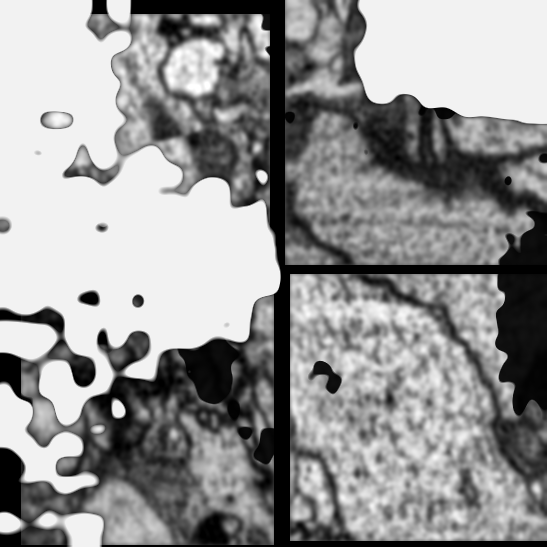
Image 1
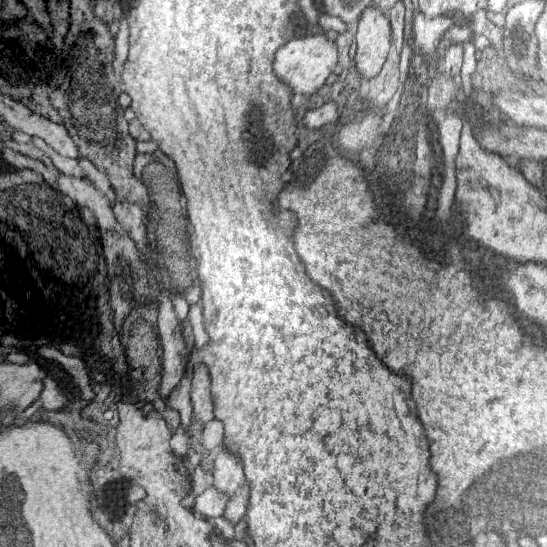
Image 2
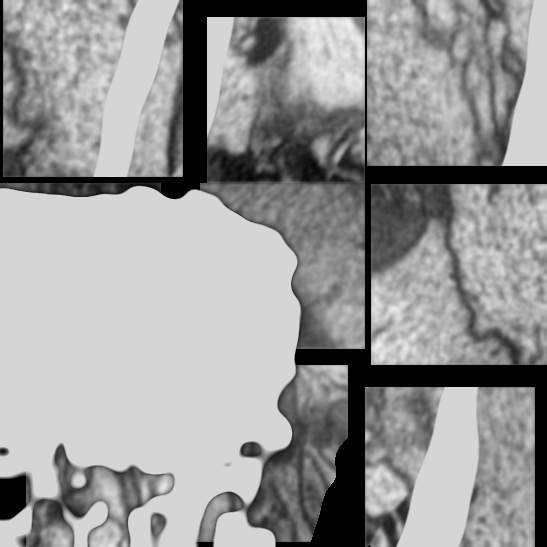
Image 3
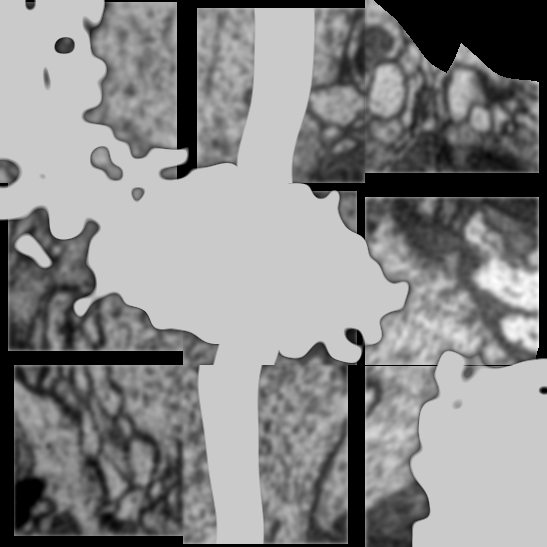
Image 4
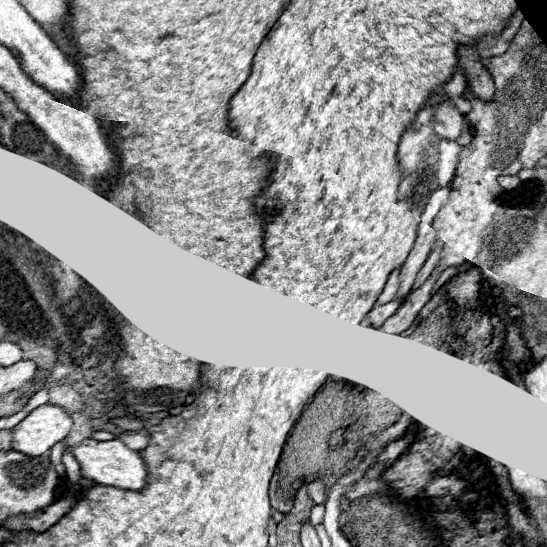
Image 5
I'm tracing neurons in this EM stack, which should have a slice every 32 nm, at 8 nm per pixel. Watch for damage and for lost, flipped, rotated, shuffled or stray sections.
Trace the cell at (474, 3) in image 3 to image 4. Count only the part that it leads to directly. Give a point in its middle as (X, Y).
(118, 486)

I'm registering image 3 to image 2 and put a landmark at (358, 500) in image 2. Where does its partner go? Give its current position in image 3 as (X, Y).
(507, 224)

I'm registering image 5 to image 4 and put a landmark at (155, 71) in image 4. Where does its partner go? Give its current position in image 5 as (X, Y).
(197, 539)

